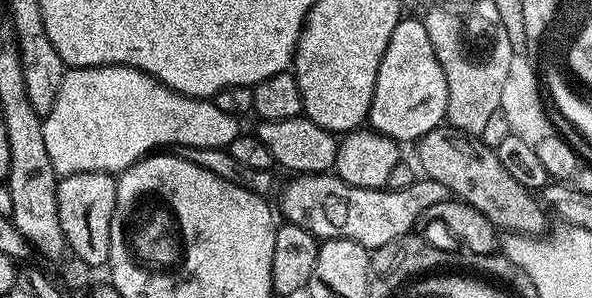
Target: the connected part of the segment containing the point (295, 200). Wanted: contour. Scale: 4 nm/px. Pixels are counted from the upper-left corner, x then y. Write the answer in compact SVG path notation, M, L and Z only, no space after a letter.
M331 172L296 175L291 180L284 194L283 189L279 194L285 222L309 229L317 239L350 239L370 251L382 247L382 243L390 243L390 239L413 232L425 211L450 197L442 183L434 183L429 177L416 179L401 190L354 187Z

